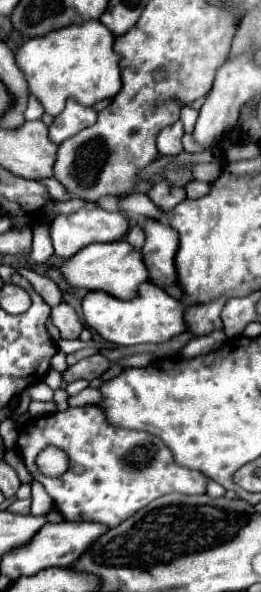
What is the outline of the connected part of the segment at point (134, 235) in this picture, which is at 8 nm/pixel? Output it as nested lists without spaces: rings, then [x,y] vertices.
[[[138,224],[130,228],[130,232],[128,232],[128,236],[126,236],[126,242],[128,242],[132,248],[142,248],[142,244],[144,244],[144,232],[142,232],[142,228],[140,228]]]

